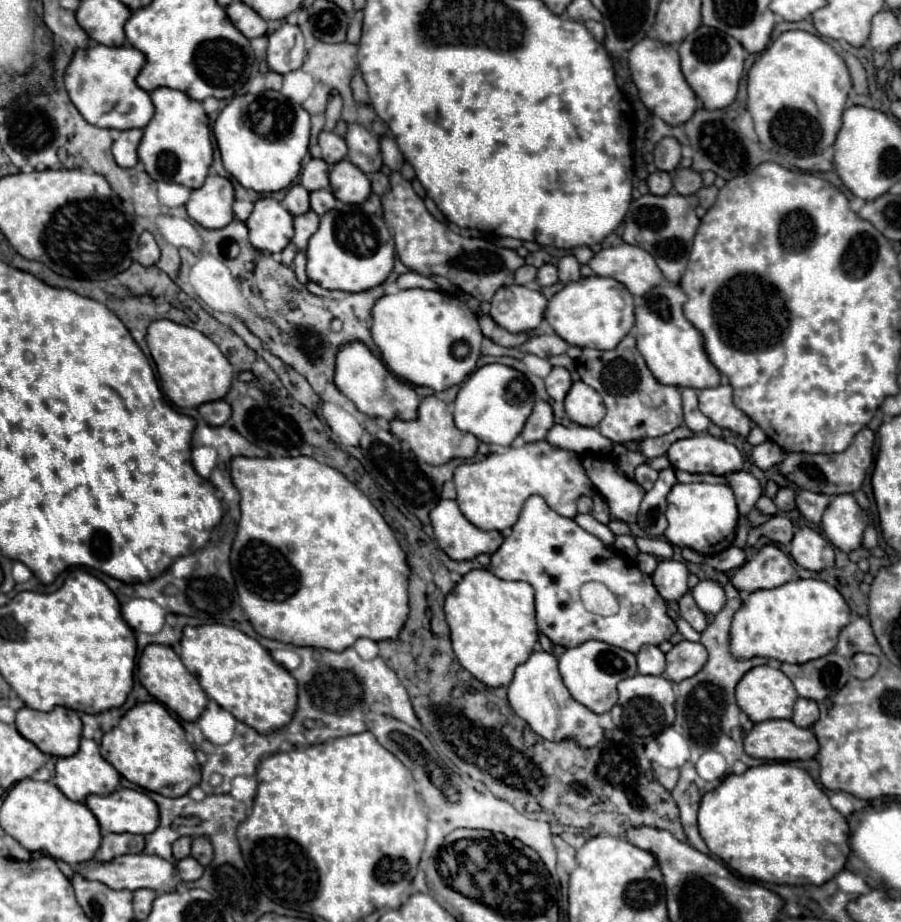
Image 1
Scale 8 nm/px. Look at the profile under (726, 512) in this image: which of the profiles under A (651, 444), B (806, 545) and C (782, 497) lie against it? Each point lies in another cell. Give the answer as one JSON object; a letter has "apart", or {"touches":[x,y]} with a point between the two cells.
{"A":"apart","B":"apart","C":"apart"}

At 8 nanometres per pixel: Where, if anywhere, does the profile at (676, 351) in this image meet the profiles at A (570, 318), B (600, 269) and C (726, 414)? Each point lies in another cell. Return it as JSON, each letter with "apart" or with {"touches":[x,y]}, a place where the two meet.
{"A":{"touches":[635,317]},"B":{"touches":[652,290]},"C":{"touches":[710,387]}}

